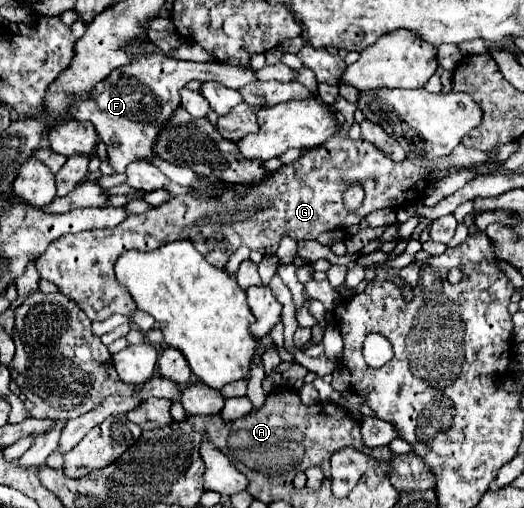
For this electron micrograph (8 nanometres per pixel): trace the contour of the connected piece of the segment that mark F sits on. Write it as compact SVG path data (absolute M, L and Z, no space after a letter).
M163 54L137 56L133 58L129 66L121 66L113 70L113 74L109 74L105 82L99 82L87 98L75 100L69 106L69 114L75 120L81 120L81 122L87 120L95 126L99 140L107 146L111 166L117 172L125 172L129 162L155 156L153 146L155 146L157 134L161 132L163 124L181 104L179 90L189 80L215 80L219 84L225 84L227 88L239 90L241 86L255 82L257 78L251 72L251 68L225 66L221 62L217 64L185 62L185 60L175 60Z

